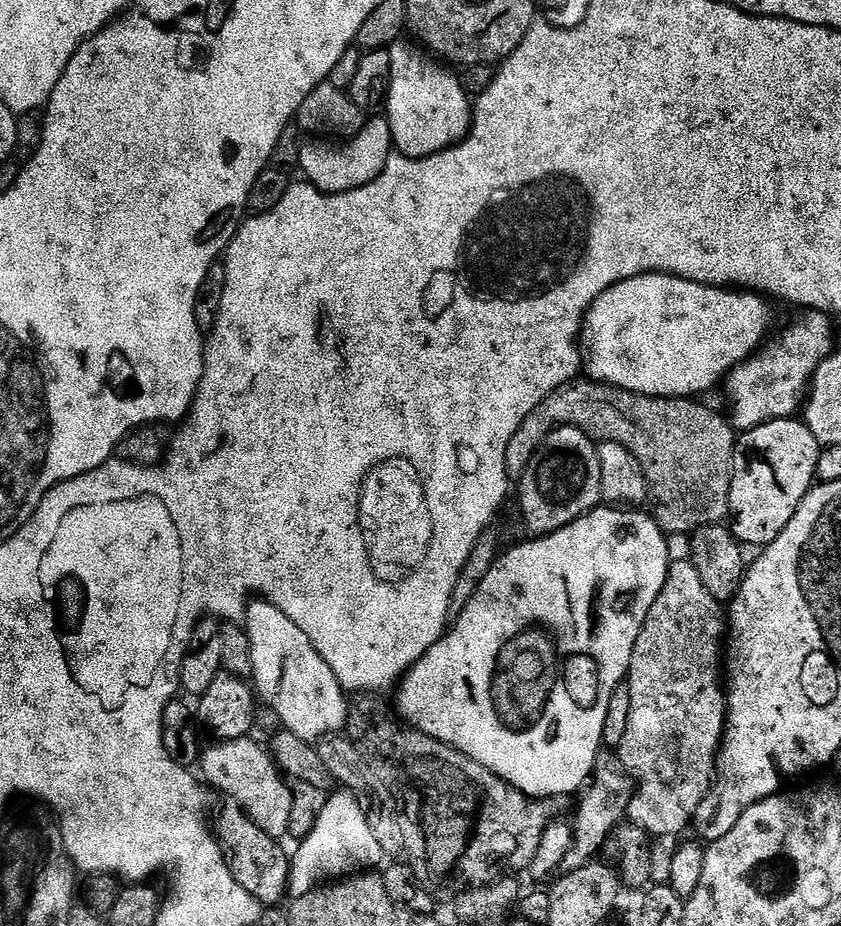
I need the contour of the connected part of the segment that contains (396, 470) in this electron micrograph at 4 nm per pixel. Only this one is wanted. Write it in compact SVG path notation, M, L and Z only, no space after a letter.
M383 460L370 466L360 487L360 529L370 560L370 574L384 585L407 583L432 541L432 519L418 470L409 460Z

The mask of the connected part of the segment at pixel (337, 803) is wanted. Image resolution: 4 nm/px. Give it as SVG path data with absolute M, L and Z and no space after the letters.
M339 791L327 797L313 829L295 845L296 853L291 853L292 869L288 875L287 891L289 897L305 896L329 882L375 869L372 867L384 856L385 849L378 838L374 838L365 805L359 804L351 791Z

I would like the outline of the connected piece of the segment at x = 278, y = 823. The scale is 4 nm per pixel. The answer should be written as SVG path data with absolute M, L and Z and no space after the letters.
M255 739L225 740L213 743L213 748L205 747L202 752L202 765L204 764L203 779L213 784L218 791L231 803L237 804L263 832L277 838L285 835L286 813L286 780L279 768L272 762L272 757L255 744Z

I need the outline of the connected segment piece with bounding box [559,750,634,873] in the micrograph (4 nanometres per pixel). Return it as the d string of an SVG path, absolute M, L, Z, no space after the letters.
M612 750L600 751L596 755L592 775L578 796L580 806L576 810L572 829L572 849L566 854L566 858L562 858L559 869L561 873L578 870L599 857L596 855L599 854L600 848L602 852L609 837L625 823L633 791L634 781L619 755Z

